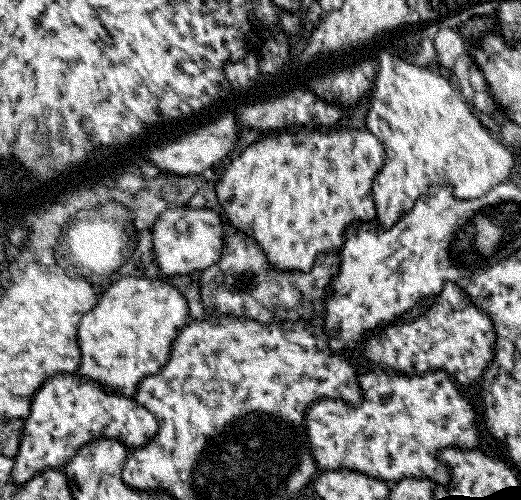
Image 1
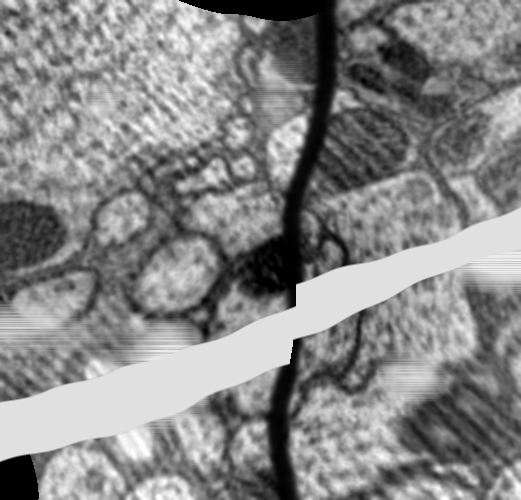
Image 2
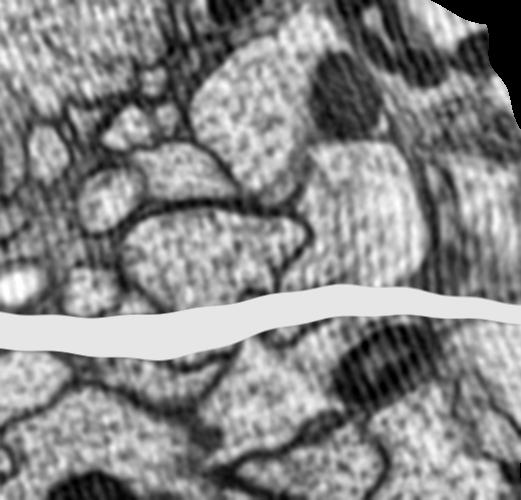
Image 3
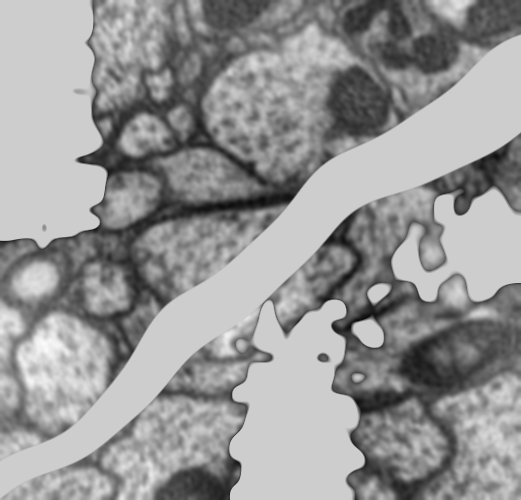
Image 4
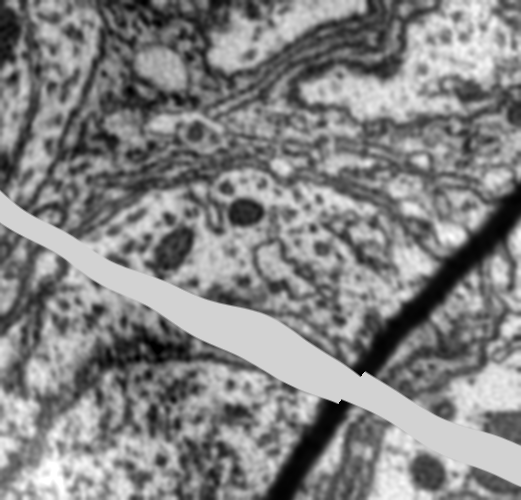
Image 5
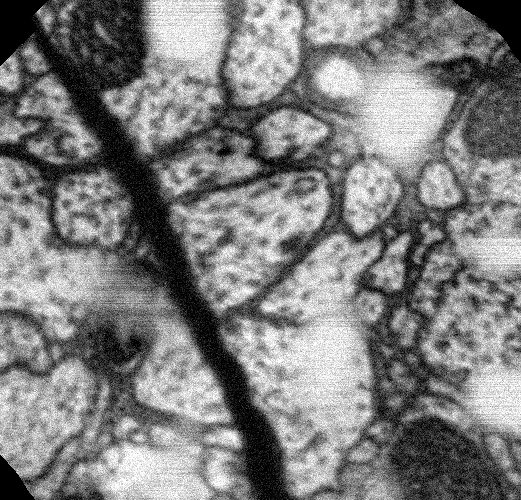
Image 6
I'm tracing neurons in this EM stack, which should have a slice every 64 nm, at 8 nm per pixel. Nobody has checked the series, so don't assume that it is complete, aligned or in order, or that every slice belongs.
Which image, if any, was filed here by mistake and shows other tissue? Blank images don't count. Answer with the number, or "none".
5

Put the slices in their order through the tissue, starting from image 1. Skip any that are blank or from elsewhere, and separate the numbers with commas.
1, 4, 3, 6, 2

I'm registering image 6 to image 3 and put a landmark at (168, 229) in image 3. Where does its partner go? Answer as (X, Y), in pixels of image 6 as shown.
(290, 236)

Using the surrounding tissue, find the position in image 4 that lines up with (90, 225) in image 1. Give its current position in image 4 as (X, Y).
(42, 262)

